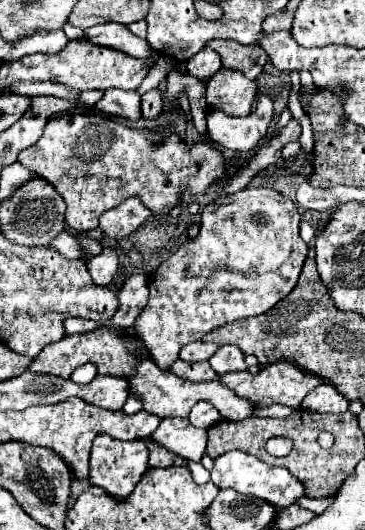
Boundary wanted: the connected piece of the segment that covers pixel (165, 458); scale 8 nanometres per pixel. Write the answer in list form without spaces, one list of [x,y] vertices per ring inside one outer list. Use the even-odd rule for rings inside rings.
[[[146,439],[150,449],[150,467],[170,467],[170,465],[184,465],[184,457],[178,457],[176,453],[160,447],[152,439]]]

